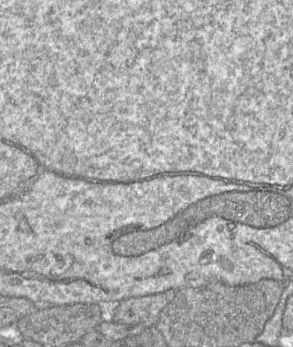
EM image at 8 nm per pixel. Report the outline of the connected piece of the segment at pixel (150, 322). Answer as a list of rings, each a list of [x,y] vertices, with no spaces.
[[[169,289],[153,295],[123,299],[116,306],[113,322],[153,327],[160,312],[174,299],[176,291]]]

